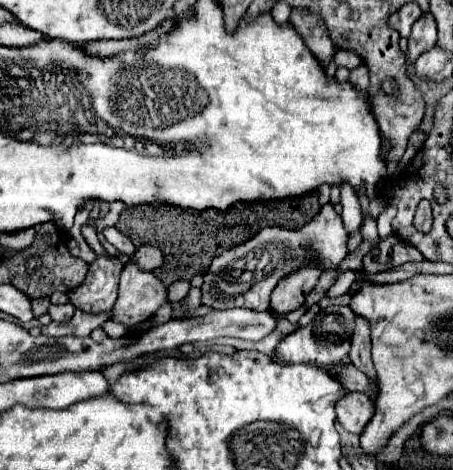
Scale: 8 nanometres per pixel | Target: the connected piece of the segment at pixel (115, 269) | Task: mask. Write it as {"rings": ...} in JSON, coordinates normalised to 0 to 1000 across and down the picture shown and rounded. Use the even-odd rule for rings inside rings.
{"rings":[[[214,547],[196,564],[188,598],[152,623],[152,640],[188,666],[245,662],[258,640],[258,606],[272,560],[258,547]]]}

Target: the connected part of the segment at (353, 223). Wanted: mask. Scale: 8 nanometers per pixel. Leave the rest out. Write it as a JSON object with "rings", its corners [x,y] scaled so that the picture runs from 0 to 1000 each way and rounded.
{"rings":[[[753,389],[748,402],[753,402],[753,436],[757,436],[753,462],[757,462],[757,474],[762,474],[762,491],[775,500],[788,487],[797,487],[797,474],[801,474],[797,436],[792,436],[784,402],[770,389]]]}

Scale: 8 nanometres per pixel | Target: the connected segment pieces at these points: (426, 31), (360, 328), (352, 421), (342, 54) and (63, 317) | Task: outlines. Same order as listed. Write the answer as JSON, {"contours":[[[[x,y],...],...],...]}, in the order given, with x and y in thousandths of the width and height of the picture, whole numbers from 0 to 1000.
{"contours":[[[[934,28],[929,40],[921,49],[912,49],[912,57],[907,57],[898,130],[903,134],[916,134],[916,126],[925,117],[934,117],[938,109],[956,104],[960,91],[965,91],[965,57],[960,57],[960,45],[956,45],[951,28]]],[[[784,670],[784,709],[775,717],[770,764],[788,785],[797,785],[810,802],[828,802],[828,781],[819,768],[819,696],[815,683]]],[[[766,836],[744,853],[744,891],[770,921],[797,926],[823,883],[828,857],[806,836]]],[[[744,109],[744,113],[740,113],[740,134],[744,134],[744,143],[784,147],[784,143],[792,143],[801,130],[792,126],[792,117],[788,117],[784,109]]],[[[148,640],[143,649],[113,649],[108,670],[117,674],[117,683],[152,683],[166,666],[166,653]]]]}

